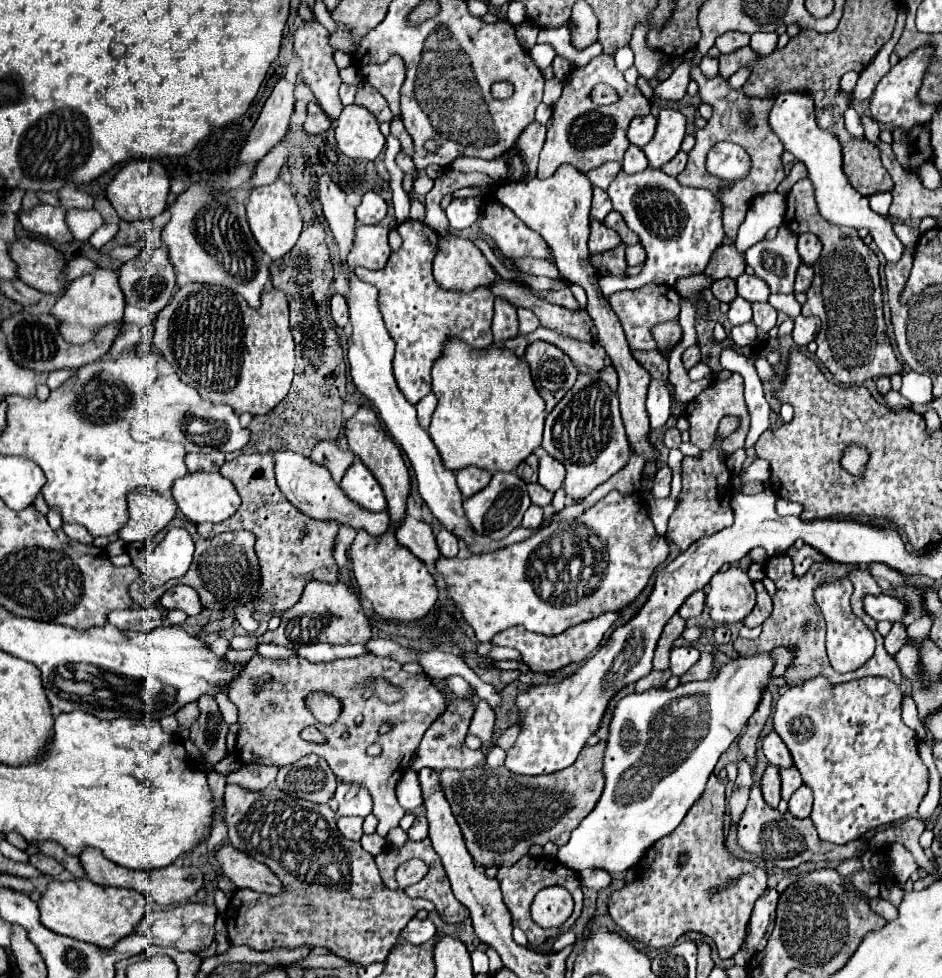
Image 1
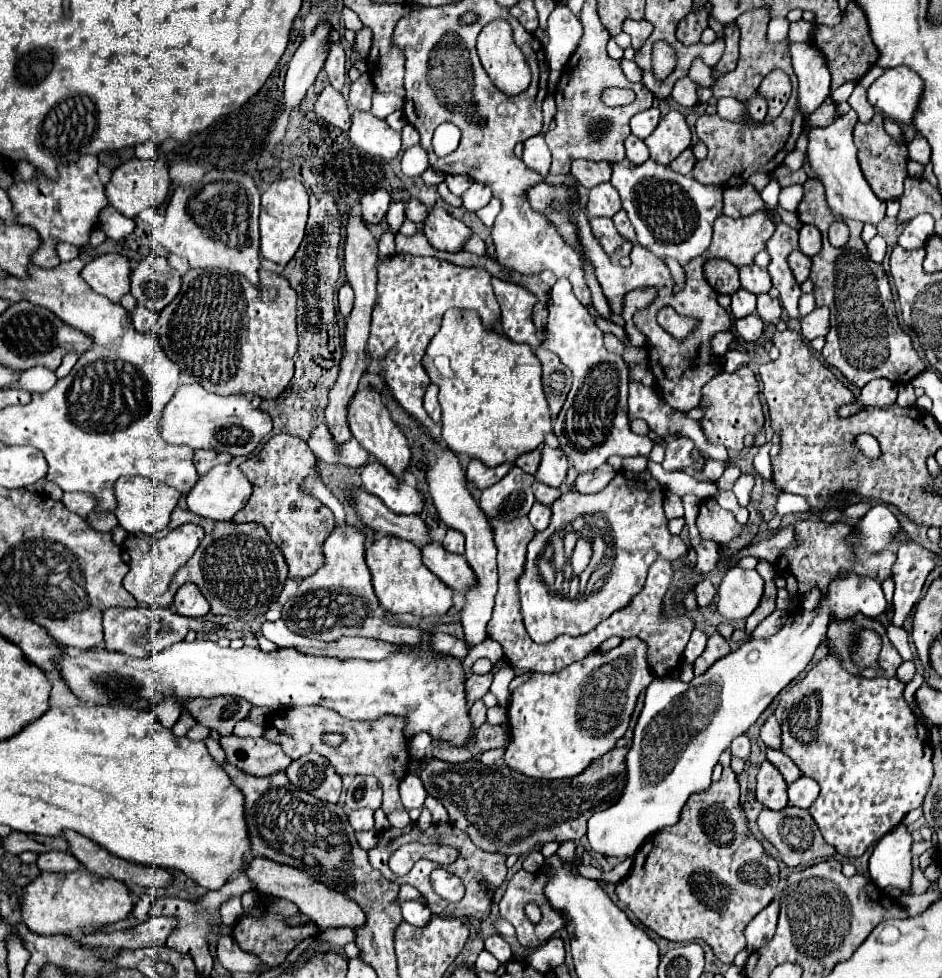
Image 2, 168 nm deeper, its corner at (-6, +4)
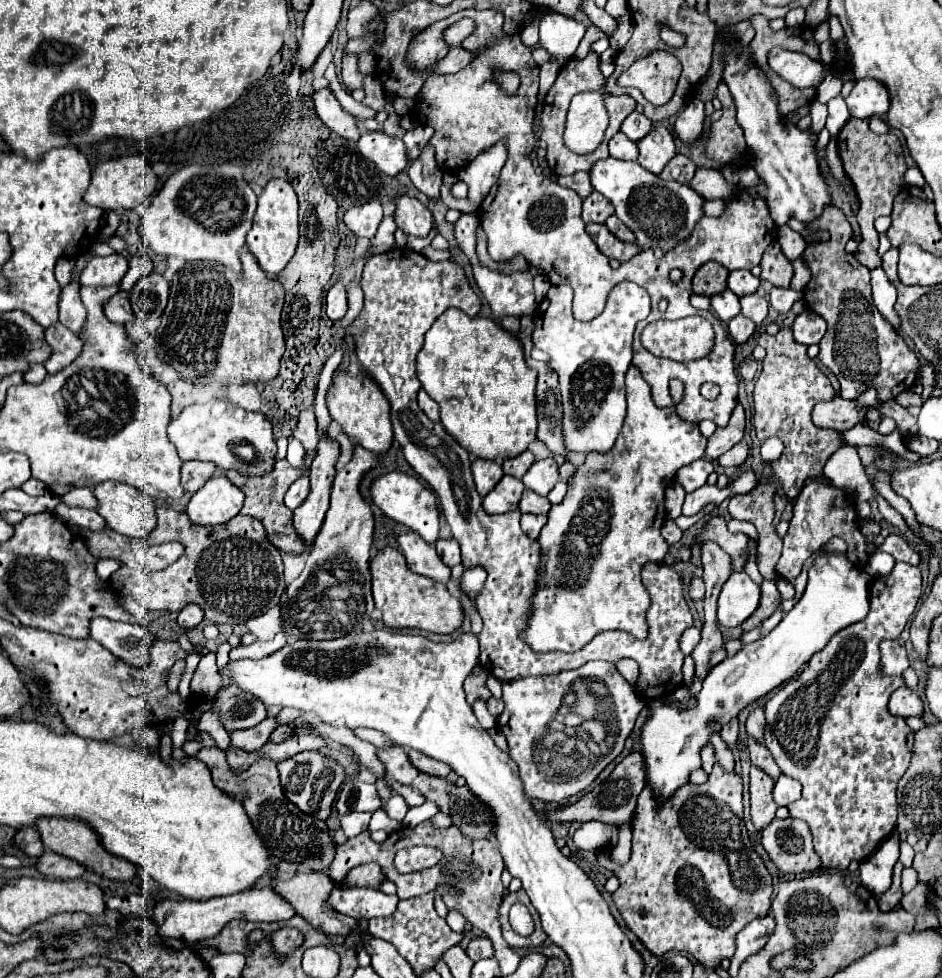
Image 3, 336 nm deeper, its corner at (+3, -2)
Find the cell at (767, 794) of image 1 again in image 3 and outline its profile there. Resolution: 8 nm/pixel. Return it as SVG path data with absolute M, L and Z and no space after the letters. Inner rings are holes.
M752 766L750 770L750 812L752 812L752 824L760 832L764 830L776 814L776 802L772 800L772 788L774 780L760 768Z

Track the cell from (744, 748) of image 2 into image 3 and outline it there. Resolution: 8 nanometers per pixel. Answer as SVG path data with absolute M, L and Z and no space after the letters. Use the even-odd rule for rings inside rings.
M732 718L726 726L722 726L720 734L722 734L722 740L724 740L728 746L732 746L732 744L738 740L738 720Z

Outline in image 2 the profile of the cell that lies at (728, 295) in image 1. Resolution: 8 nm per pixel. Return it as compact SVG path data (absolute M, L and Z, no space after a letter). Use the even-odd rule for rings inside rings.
M711 260L705 264L705 276L719 294L735 294L739 290L739 270L727 260Z

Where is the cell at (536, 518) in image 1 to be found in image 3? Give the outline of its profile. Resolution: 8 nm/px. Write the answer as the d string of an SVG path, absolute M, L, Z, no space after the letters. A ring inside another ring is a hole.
M522 514L522 530L530 536L530 538L538 538L540 530L546 524L546 516L536 516L536 514Z

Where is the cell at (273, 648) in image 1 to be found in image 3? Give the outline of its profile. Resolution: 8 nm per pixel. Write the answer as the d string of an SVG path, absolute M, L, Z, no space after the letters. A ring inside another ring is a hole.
M94 618L90 622L90 638L108 648L114 656L122 658L130 666L142 666L148 662L148 648L152 636L140 624L124 624L106 618Z

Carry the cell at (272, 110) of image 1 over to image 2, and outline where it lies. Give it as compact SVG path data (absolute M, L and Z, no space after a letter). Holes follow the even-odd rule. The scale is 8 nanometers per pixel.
M319 24L313 30L313 34L307 36L297 48L285 76L285 90L283 90L285 110L299 108L307 90L313 86L319 70L323 68L323 60L327 58L327 42L329 42L329 26Z

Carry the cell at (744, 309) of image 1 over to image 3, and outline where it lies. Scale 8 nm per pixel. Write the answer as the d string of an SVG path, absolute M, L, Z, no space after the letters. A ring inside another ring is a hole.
M722 290L722 294L714 294L710 298L710 304L712 304L712 312L722 322L728 322L736 314L740 314L740 298L734 296L734 292L730 292L730 290Z

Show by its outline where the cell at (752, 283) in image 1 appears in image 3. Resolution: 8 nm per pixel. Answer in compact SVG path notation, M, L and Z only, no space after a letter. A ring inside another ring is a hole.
M732 270L728 274L728 288L736 294L736 296L746 296L746 294L754 294L756 288L760 284L760 278L752 276L748 270Z

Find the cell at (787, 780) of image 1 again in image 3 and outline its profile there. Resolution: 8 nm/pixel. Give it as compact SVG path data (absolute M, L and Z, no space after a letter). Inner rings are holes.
M748 738L748 750L750 750L750 758L752 758L752 764L762 768L768 776L772 778L778 778L780 776L780 768L776 766L774 758L770 756L770 752L766 750L764 742L760 740L754 740L754 738Z

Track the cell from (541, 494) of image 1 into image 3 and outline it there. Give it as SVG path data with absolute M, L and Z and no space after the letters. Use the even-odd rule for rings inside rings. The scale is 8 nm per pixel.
M524 490L522 502L518 508L520 508L520 512L528 512L528 514L548 514L550 502L548 502L548 498L538 496L532 490Z

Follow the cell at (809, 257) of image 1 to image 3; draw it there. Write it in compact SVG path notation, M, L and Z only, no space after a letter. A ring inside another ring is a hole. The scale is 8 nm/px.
M780 226L780 228L778 228L778 242L780 242L782 252L784 252L784 256L786 256L788 260L800 258L802 252L806 250L806 240L804 240L798 232L790 230L788 226Z

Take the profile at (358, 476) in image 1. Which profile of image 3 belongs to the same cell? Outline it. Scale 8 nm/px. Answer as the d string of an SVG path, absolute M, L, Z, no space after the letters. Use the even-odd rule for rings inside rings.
M392 472L392 474L384 474L384 476L376 478L372 484L372 500L388 518L418 532L426 542L434 544L438 540L440 506L436 502L436 494L430 488L426 488L420 480L416 480L414 476Z

